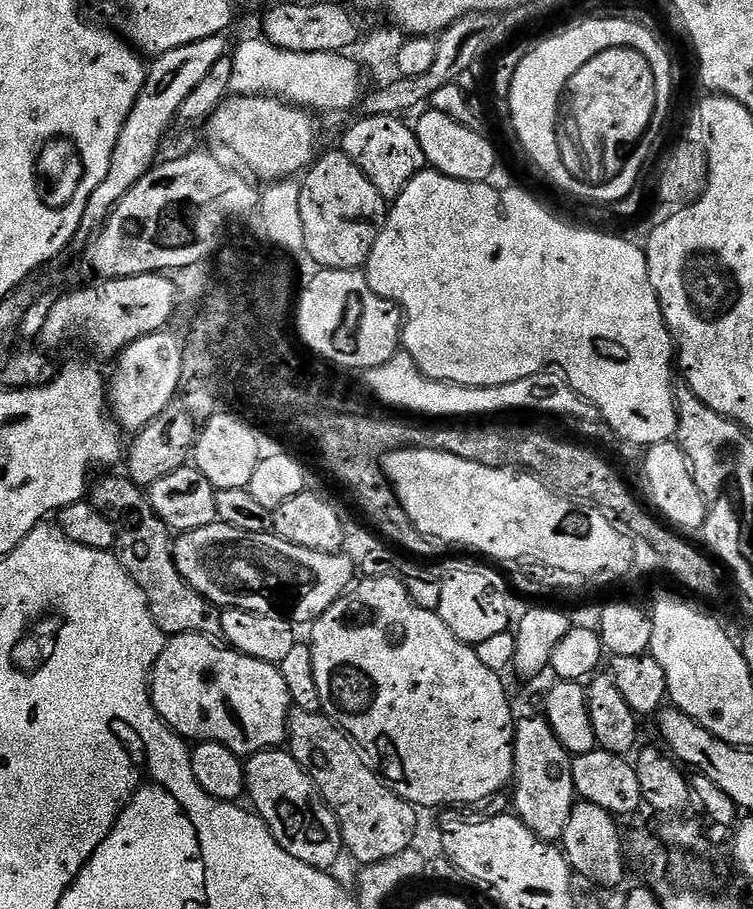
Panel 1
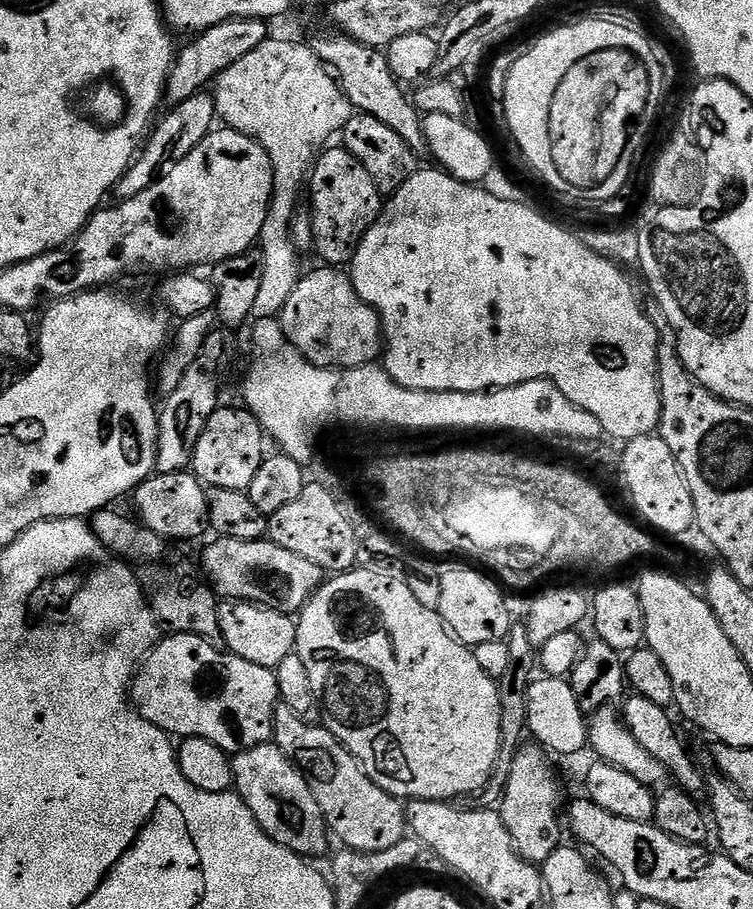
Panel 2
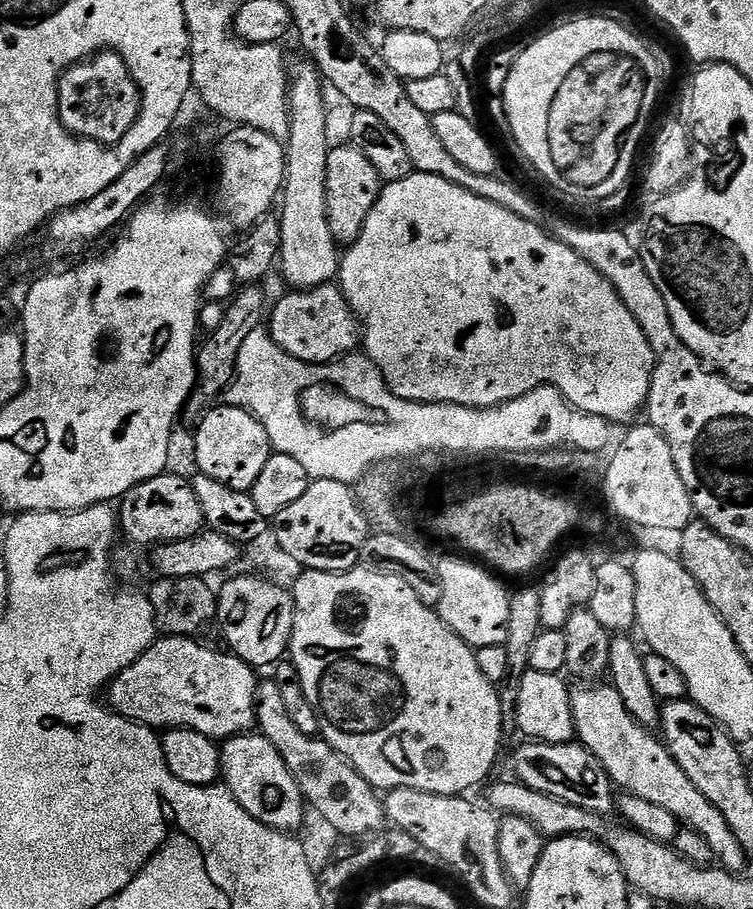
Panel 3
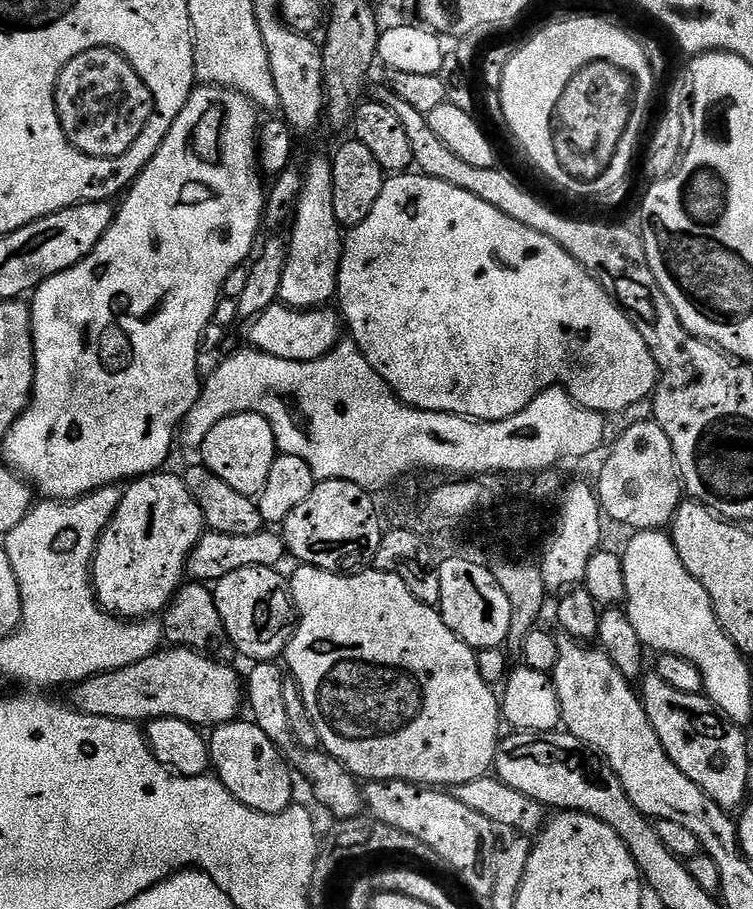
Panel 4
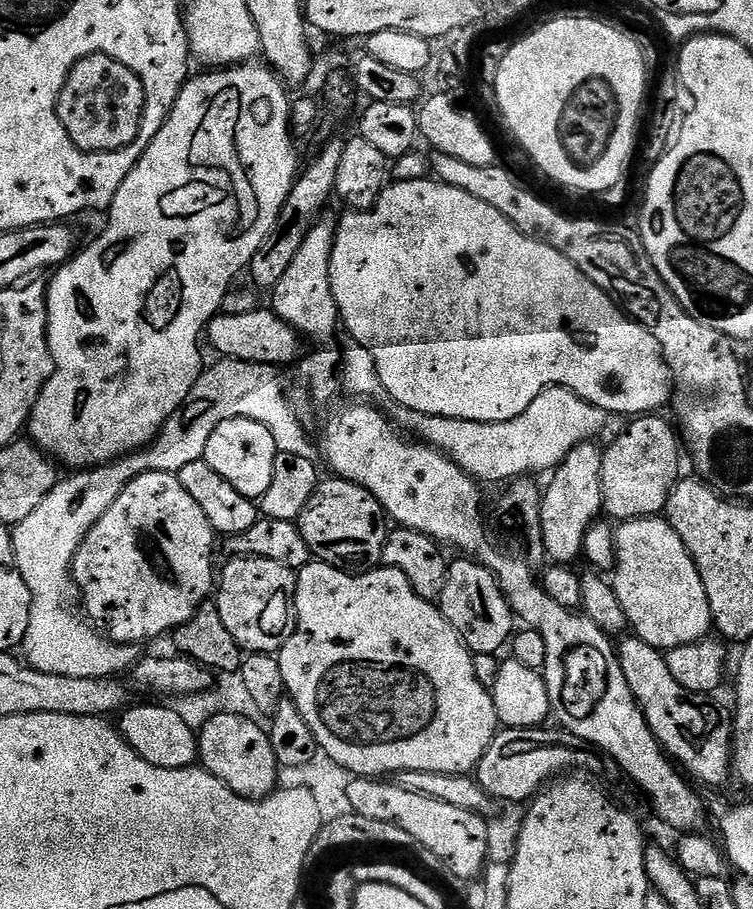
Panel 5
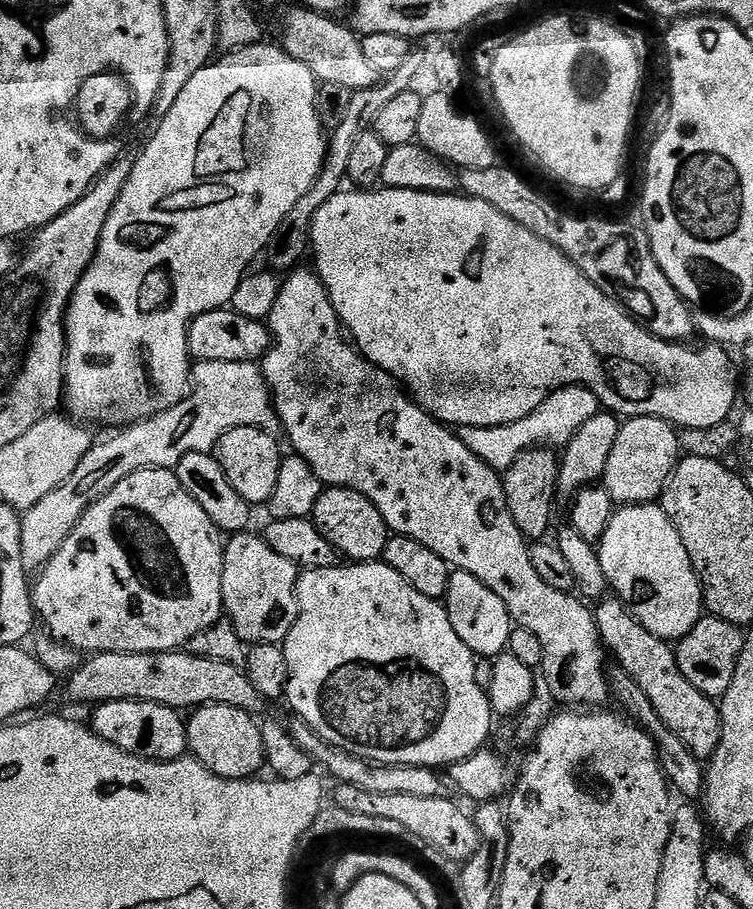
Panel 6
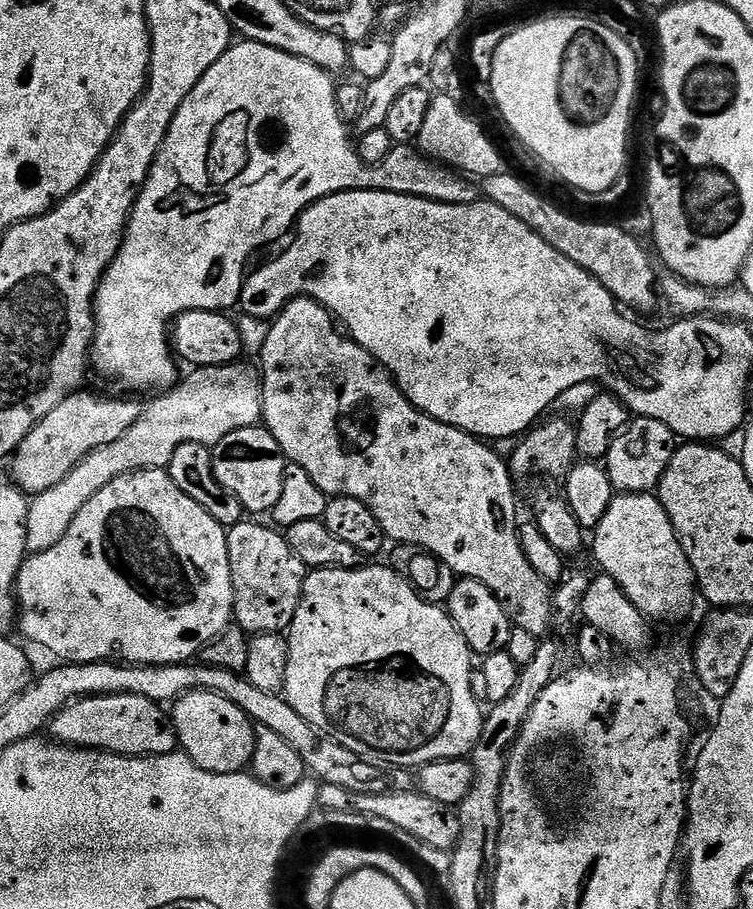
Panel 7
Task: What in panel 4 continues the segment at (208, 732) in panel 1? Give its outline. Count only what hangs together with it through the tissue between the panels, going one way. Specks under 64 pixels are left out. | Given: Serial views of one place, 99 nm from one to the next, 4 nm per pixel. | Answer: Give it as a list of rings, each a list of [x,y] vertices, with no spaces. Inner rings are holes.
[[[165,647],[155,652],[150,658],[142,658],[142,662],[134,662],[125,668],[113,672],[103,672],[88,680],[81,680],[71,689],[71,707],[77,712],[85,712],[87,716],[123,720],[125,722],[147,722],[158,718],[178,718],[182,722],[190,722],[197,726],[215,726],[228,724],[237,719],[239,708],[242,708],[242,680],[236,677],[232,668],[219,664],[219,659],[203,652],[191,652],[189,648]]]

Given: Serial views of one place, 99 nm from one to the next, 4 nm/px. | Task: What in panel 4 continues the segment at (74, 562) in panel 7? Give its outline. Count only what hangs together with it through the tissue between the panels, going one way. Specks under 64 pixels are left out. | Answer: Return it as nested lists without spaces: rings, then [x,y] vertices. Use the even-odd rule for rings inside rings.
[[[164,475],[141,476],[123,489],[116,512],[105,523],[104,533],[96,545],[96,555],[92,557],[92,586],[96,589],[101,609],[125,622],[163,613],[176,597],[180,585],[185,583],[188,555],[206,531],[202,510],[198,510],[198,502],[190,498],[190,490],[186,490],[183,479],[179,475]]]

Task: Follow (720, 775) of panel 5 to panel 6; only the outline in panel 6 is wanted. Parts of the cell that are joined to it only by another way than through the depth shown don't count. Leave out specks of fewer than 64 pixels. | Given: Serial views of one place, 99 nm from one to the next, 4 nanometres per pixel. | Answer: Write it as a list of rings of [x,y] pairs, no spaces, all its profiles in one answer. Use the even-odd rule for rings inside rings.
[[[605,598],[599,601],[595,605],[594,615],[600,631],[600,638],[604,641],[607,651],[611,655],[613,652],[616,655],[613,656],[615,663],[620,664],[622,670],[626,670],[626,674],[630,674],[630,678],[634,678],[634,682],[638,682],[638,686],[642,686],[642,690],[646,690],[646,698],[650,698],[654,710],[658,710],[658,718],[662,718],[662,722],[666,722],[666,726],[670,726],[670,730],[674,730],[674,734],[678,734],[678,738],[682,738],[682,742],[686,742],[686,746],[697,758],[710,758],[714,755],[722,734],[719,703],[713,697],[694,690],[694,686],[690,686],[690,682],[686,682],[686,678],[682,678],[682,670],[678,670],[673,645],[667,640],[650,634],[650,630],[646,630],[646,626],[639,624],[632,617],[630,609],[618,598]]]

